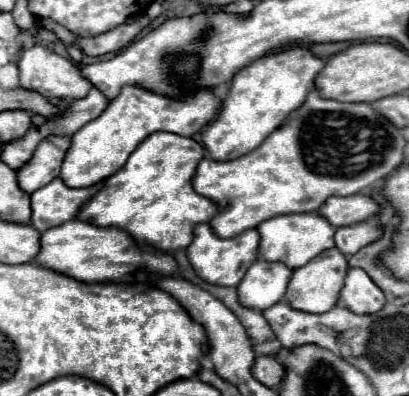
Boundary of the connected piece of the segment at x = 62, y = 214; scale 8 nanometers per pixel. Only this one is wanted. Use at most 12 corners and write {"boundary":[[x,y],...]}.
{"boundary":[[62,179],[30,195],[32,227],[46,231],[76,217],[102,183],[70,189]]}

